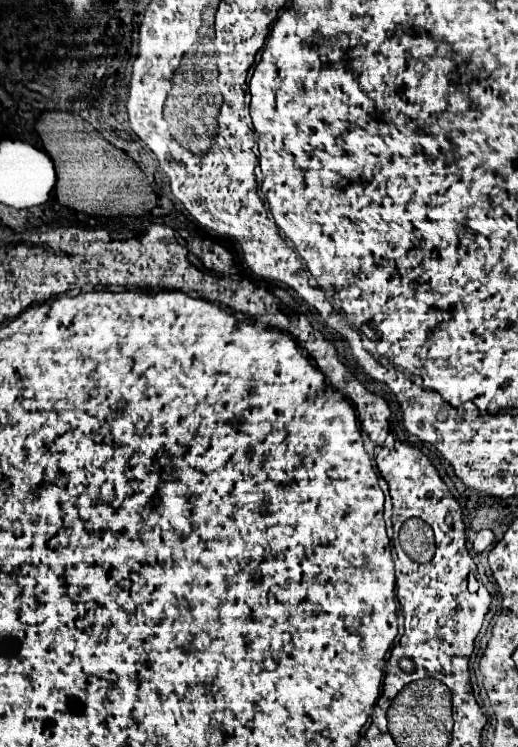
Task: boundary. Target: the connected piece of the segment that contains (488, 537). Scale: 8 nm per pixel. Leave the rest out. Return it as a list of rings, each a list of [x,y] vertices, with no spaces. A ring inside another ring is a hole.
[[[484,529],[482,532],[478,532],[478,536],[474,538],[472,543],[473,550],[476,550],[476,552],[484,552],[492,542],[494,542],[494,534],[492,534],[492,530]]]

